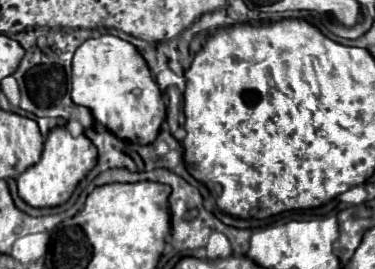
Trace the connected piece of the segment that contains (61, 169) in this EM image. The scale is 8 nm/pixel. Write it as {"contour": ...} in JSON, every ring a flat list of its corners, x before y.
{"contour":[[56,127,46,137,42,159,36,165,28,167,16,179,18,195,32,207,64,205,70,199,70,195,74,193,74,189,78,187,78,183,92,171,92,167,96,165,96,159,98,159,98,149,94,147,94,143,88,137,84,137,84,135,72,137,68,129]]}

